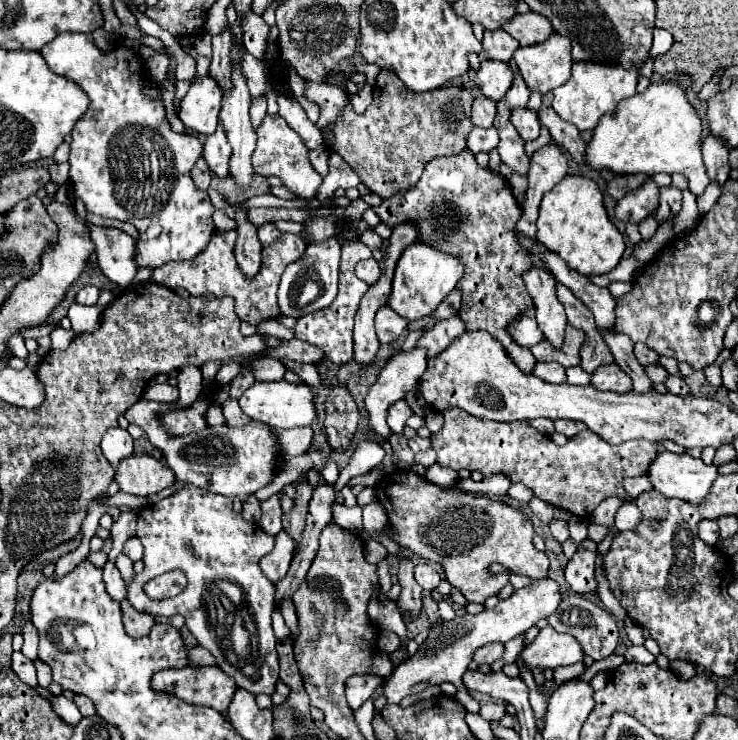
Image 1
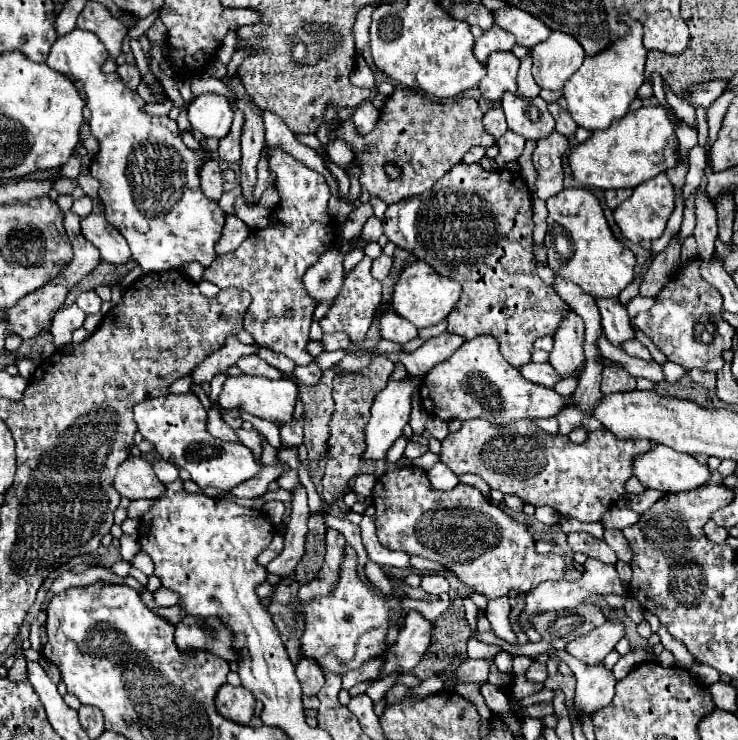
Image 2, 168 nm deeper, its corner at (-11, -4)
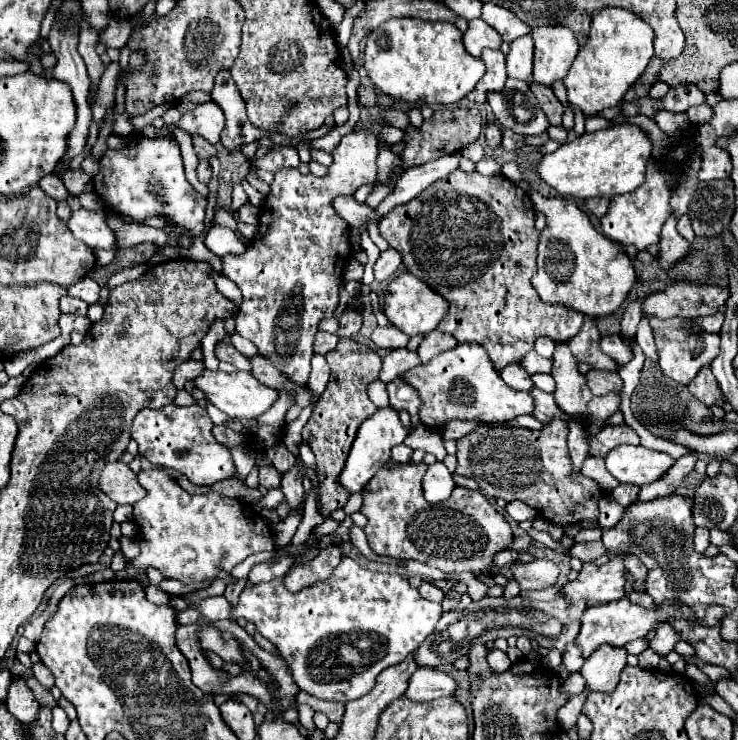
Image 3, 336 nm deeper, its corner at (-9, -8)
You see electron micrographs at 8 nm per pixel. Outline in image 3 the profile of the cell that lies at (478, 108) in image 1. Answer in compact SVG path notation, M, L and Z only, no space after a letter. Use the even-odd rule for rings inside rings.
M488 124L488 128L486 128L486 144L490 148L498 148L500 142L502 142L502 130L500 130L500 126Z

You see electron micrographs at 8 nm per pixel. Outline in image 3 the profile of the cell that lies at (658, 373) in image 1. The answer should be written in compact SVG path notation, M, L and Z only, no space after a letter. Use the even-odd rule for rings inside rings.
M586 318L582 330L574 338L570 338L566 344L570 346L570 350L572 350L574 358L578 358L578 362L590 364L592 368L598 368L598 370L616 372L620 366L614 364L606 354L600 352L598 340L600 340L600 334L598 334L598 328L596 328L596 320Z

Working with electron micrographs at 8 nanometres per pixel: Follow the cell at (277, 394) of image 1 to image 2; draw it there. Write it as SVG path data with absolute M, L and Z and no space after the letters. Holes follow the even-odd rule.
M240 374L238 378L228 376L222 392L220 392L220 406L222 408L242 408L244 412L250 412L258 418L276 422L276 424L288 424L294 420L294 402L298 398L298 388L292 380L280 378L280 380L270 380L270 378L260 378L260 376L246 376Z

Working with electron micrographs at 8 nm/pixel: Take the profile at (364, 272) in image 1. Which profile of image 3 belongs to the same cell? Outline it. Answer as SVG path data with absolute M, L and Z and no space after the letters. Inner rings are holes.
M388 248L386 252L380 252L378 260L376 260L376 266L374 266L374 274L376 274L376 280L378 282L384 282L388 280L400 266L402 258L400 254L394 250L394 248Z

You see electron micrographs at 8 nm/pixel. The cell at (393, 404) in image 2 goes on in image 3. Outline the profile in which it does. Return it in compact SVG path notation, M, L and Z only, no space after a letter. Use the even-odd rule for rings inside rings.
M382 408L382 410L376 410L374 416L370 416L358 430L356 434L356 440L350 448L350 454L346 458L346 464L344 464L344 470L340 474L340 484L348 490L348 494L356 494L356 492L362 492L362 488L366 486L366 482L390 460L390 450L392 446L396 444L402 444L404 438L410 434L408 428L404 428L398 420L398 414L394 408Z

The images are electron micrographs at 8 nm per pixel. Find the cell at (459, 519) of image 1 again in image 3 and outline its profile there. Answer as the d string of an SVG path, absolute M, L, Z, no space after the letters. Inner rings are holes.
M406 462L398 464L392 470L390 468L380 468L374 478L364 486L362 490L362 508L360 512L368 518L368 524L364 528L366 538L370 548L380 554L380 556L394 556L394 558L404 558L404 560L418 560L422 564L428 564L432 568L438 568L442 572L474 572L480 574L484 570L490 570L494 574L506 574L508 578L516 578L516 582L524 590L542 590L548 586L556 584L556 578L560 574L558 566L550 560L532 560L528 564L514 562L510 566L492 570L492 558L500 550L506 550L508 544L512 542L512 528L506 522L506 518L496 512L496 508L478 492L478 490L468 490L468 488L454 488L450 498L440 502L440 504L430 504L426 502L422 494L422 478L426 472L428 464L426 462Z

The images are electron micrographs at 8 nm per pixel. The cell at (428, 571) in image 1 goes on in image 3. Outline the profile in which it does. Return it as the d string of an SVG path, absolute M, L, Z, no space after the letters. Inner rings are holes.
M422 582L420 588L418 588L418 592L420 592L422 598L426 598L430 602L442 602L444 600L444 592L438 586L430 584L430 582Z

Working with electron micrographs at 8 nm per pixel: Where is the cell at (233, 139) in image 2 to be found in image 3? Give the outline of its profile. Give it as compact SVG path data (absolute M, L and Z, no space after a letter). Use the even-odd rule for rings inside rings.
M222 70L216 76L212 100L222 108L224 116L226 116L226 126L222 130L222 144L228 152L240 150L240 146L244 146L248 142L254 142L256 138L266 136L266 132L254 128L248 122L246 106L242 102L242 96L238 94L236 82L232 80L228 70Z

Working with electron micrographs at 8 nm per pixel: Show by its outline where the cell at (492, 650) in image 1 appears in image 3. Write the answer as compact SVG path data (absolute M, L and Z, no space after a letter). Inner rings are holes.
M418 668L406 690L406 698L414 702L430 702L442 696L452 696L456 690L456 680L452 680L446 672L436 668Z

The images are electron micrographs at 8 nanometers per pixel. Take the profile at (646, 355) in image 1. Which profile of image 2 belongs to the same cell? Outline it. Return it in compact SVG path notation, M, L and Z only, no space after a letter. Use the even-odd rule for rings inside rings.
M630 340L630 342L624 342L624 346L622 346L622 350L626 352L626 354L630 354L630 356L636 356L636 358L642 358L642 360L652 360L652 354L648 352L648 348L640 342L640 340Z

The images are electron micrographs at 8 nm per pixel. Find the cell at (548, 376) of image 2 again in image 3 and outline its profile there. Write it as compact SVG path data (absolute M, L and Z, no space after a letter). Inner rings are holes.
M510 364L504 370L500 370L500 378L514 390L530 390L534 386L530 374L520 364Z

